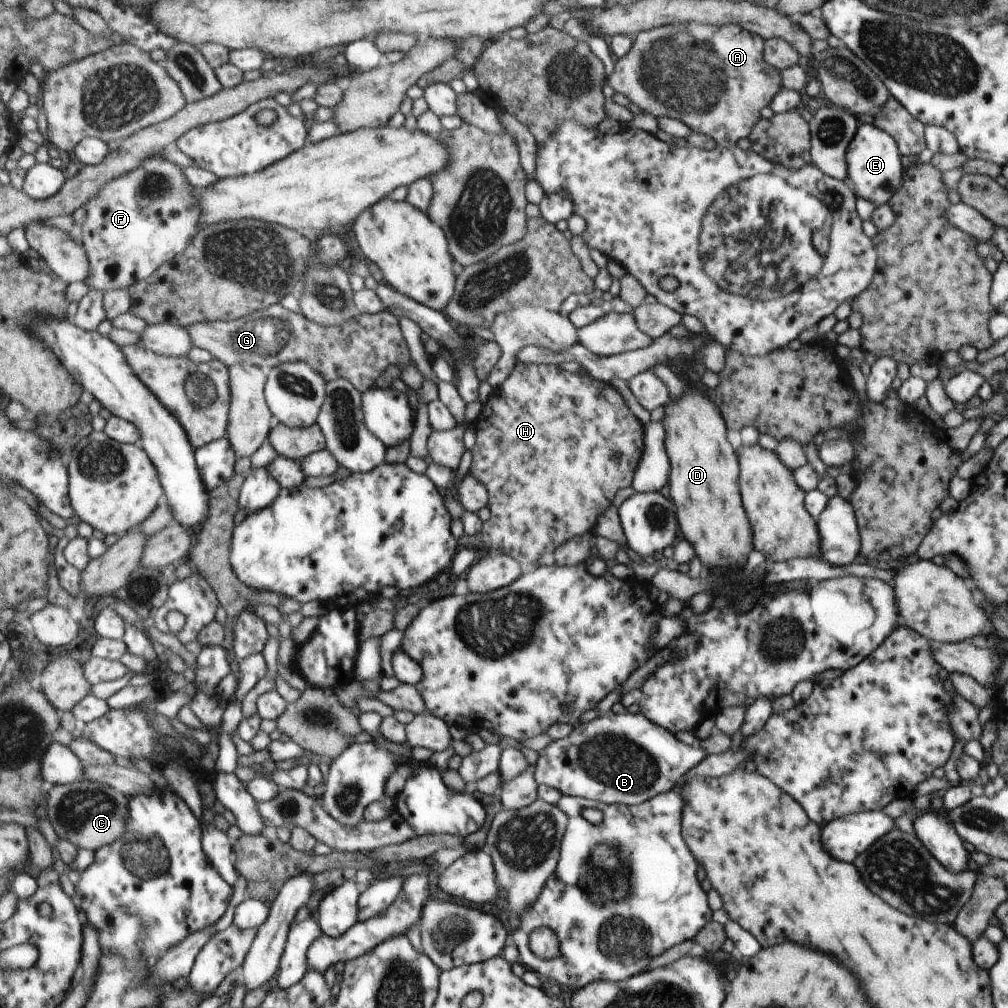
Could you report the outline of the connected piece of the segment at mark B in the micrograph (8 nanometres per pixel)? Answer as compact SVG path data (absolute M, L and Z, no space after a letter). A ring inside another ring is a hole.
M609 710L588 722L578 722L567 736L551 741L540 749L534 762L533 776L537 787L545 784L549 788L557 788L561 795L583 797L606 805L636 805L675 789L681 776L700 763L706 754L696 742L690 746L683 744L675 739L674 734L653 724L640 712L629 714L625 710L622 714L614 714Z

